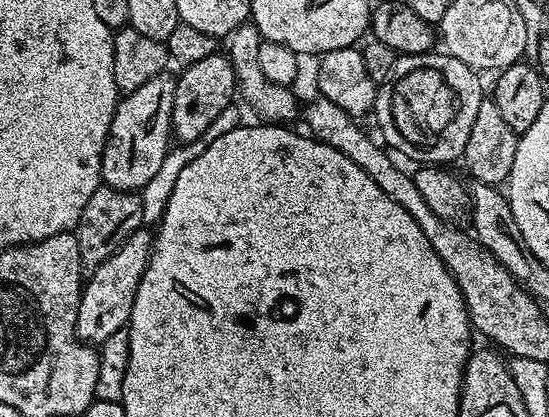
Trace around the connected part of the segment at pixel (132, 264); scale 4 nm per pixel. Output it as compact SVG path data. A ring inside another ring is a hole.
M148 229L136 230L128 240L103 264L92 267L93 274L84 279L77 313L77 336L86 344L99 344L107 336L126 329L131 308L135 304L135 292L139 292L139 280L153 254L154 235ZM149 232L149 234L148 234Z

